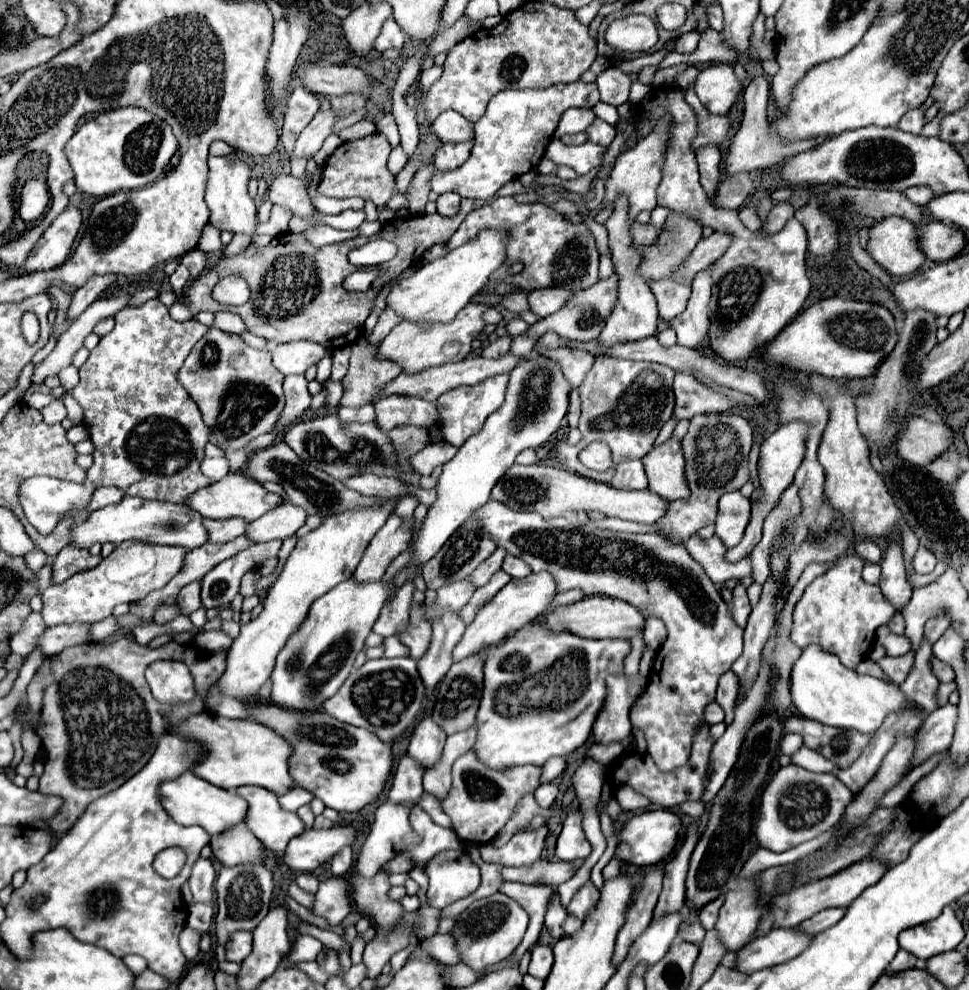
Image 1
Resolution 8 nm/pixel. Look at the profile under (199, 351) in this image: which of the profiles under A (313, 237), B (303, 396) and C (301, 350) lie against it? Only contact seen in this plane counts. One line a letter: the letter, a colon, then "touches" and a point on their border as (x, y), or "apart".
A: apart
B: touches (283, 405)
C: touches (276, 368)

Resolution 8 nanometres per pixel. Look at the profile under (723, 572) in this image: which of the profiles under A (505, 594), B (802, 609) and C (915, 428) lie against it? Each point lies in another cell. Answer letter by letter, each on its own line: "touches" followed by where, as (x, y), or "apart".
A: apart
B: apart
C: apart

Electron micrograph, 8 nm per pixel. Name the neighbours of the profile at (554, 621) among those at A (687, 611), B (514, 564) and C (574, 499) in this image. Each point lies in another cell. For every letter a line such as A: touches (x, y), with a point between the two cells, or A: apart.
A: touches (618, 598)
B: apart
C: apart

